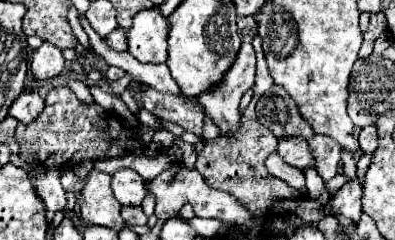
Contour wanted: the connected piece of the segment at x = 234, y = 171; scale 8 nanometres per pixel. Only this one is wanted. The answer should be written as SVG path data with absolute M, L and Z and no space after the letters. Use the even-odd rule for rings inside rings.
M256 36L252 42L254 50L256 50L256 58L258 58L258 66L256 66L256 84L254 84L254 98L250 102L250 106L244 110L242 114L242 130L238 130L238 138L234 138L234 142L230 142L230 138L214 138L214 140L206 140L204 150L198 154L196 160L196 170L204 176L206 184L210 188L216 190L224 190L232 196L236 196L238 202L242 202L244 206L250 208L250 212L258 214L256 220L262 222L270 220L270 206L274 198L300 198L300 194L294 194L294 190L290 190L290 186L286 186L282 180L278 180L276 176L272 176L264 162L272 152L276 152L278 146L278 138L262 124L258 124L256 112L254 112L254 104L260 98L262 92L272 88L272 76L266 68L266 60L264 60L264 52L262 52L262 44L260 38Z

